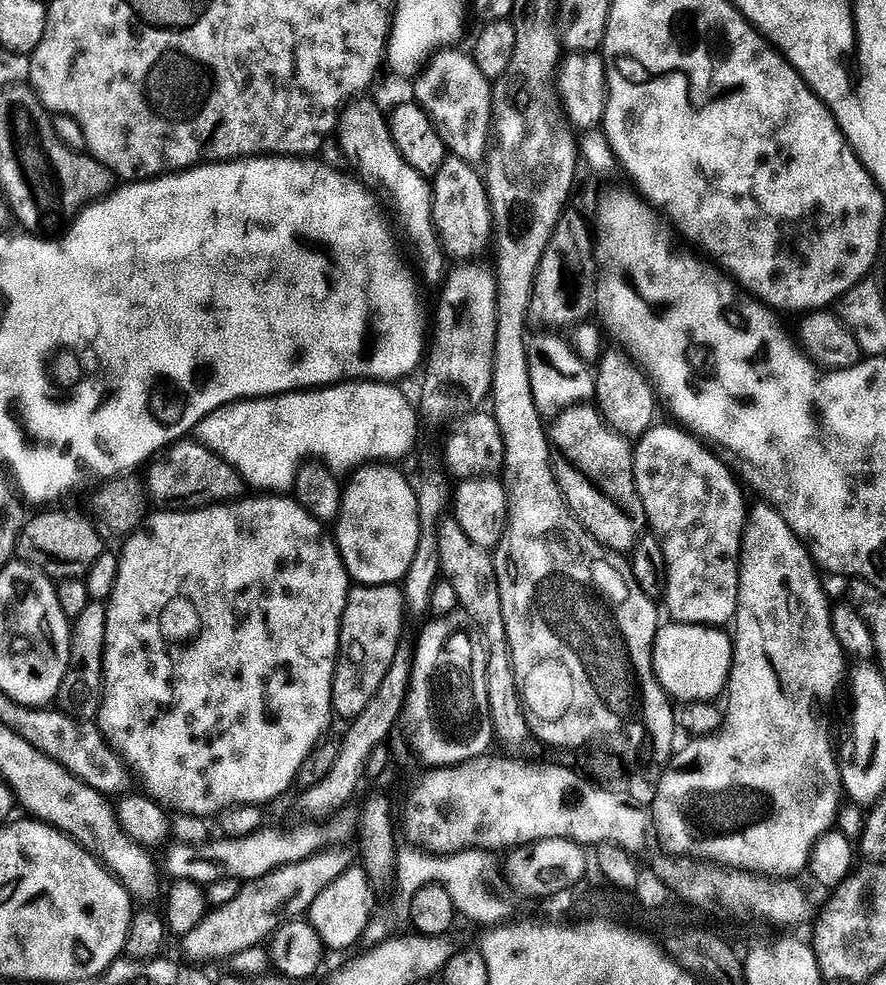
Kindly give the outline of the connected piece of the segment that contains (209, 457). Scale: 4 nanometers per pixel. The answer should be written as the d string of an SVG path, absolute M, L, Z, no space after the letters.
M184 438L171 445L163 454L157 455L147 465L146 492L160 506L175 506L180 510L199 510L217 504L230 504L245 495L244 480L216 452L192 438Z

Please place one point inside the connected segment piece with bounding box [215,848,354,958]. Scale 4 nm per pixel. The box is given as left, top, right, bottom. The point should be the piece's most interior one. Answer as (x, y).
(254, 914)

